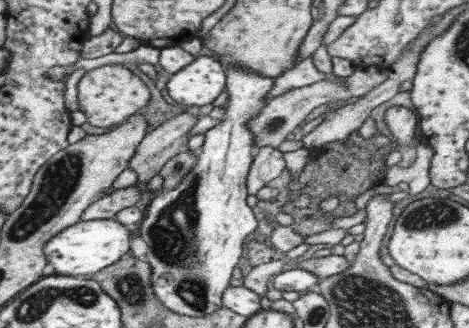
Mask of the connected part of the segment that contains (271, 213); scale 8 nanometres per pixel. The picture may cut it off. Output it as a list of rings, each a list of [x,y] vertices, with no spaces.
[[[286,187],[276,189],[278,193],[276,200],[272,203],[267,200],[259,200],[252,194],[248,194],[245,197],[245,203],[251,208],[257,223],[255,234],[263,234],[269,237],[271,231],[275,229],[275,225],[277,225],[275,215],[281,212],[283,204],[288,199],[289,190]]]

